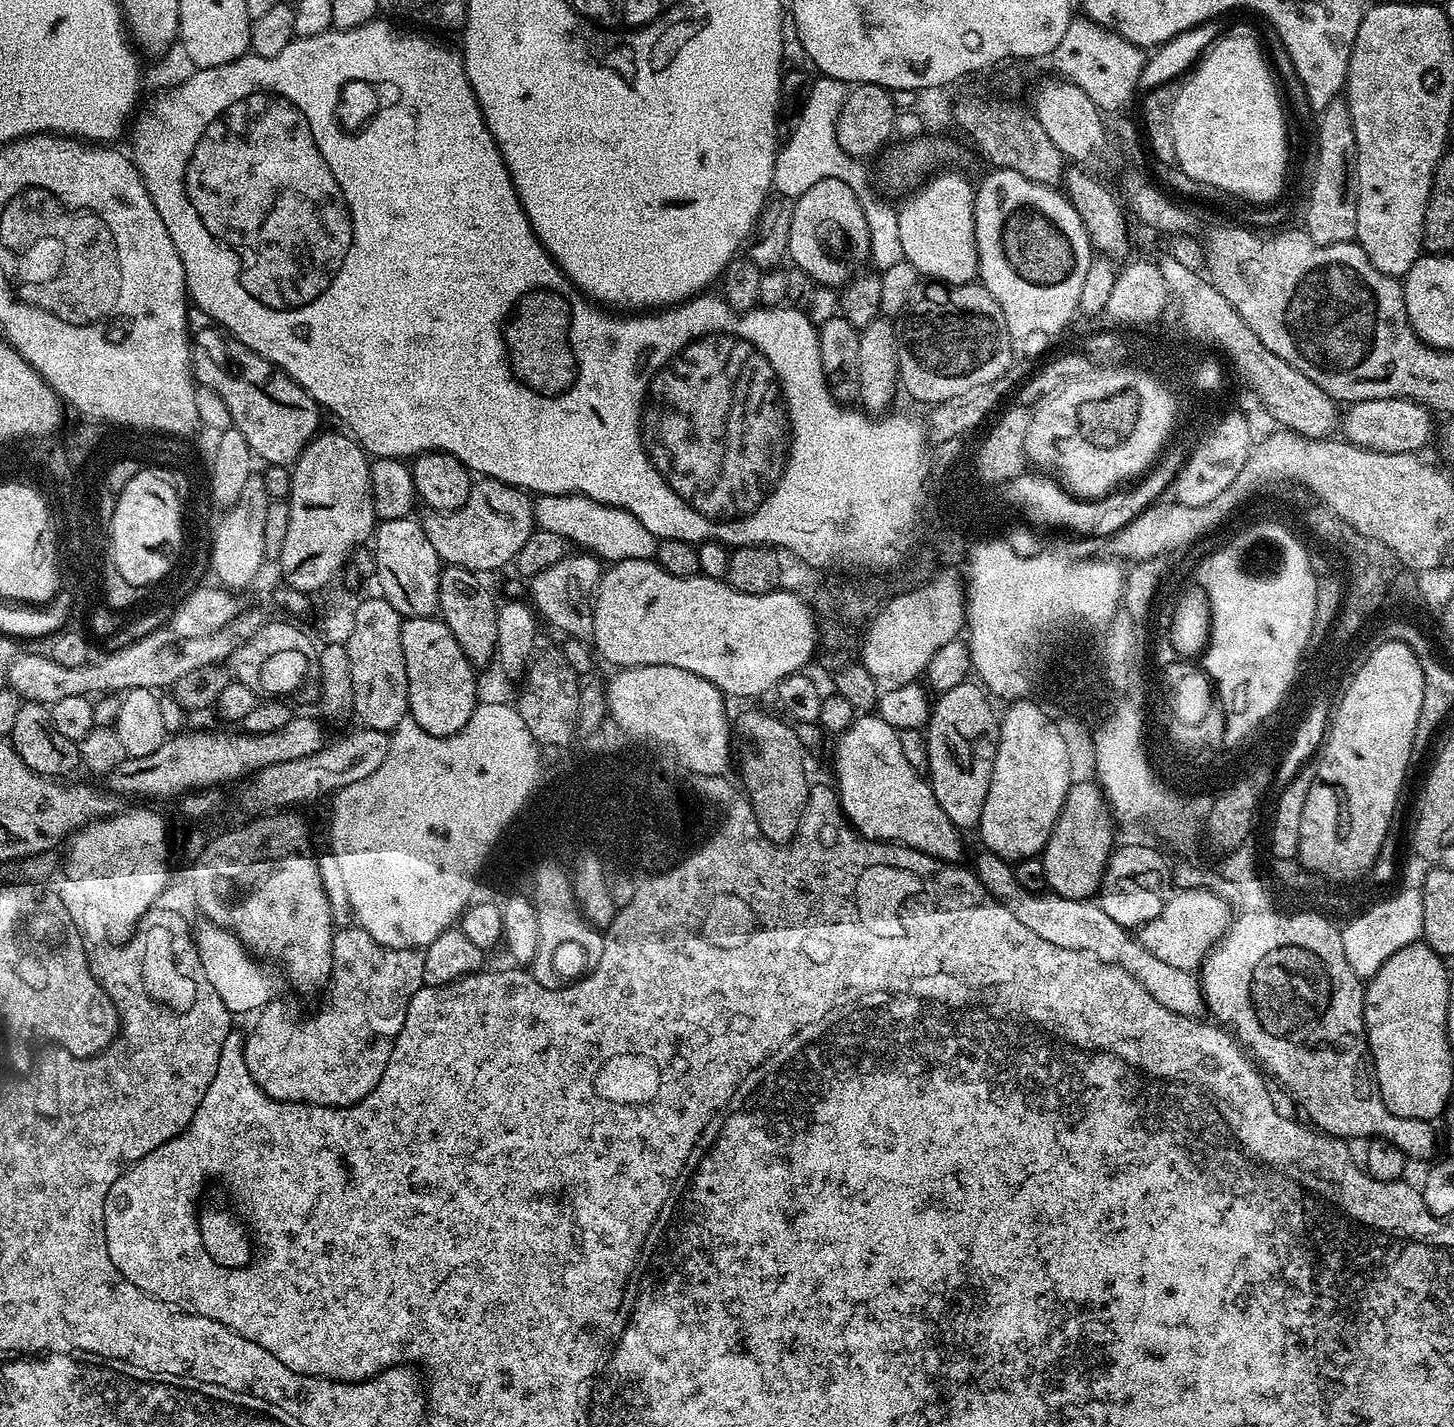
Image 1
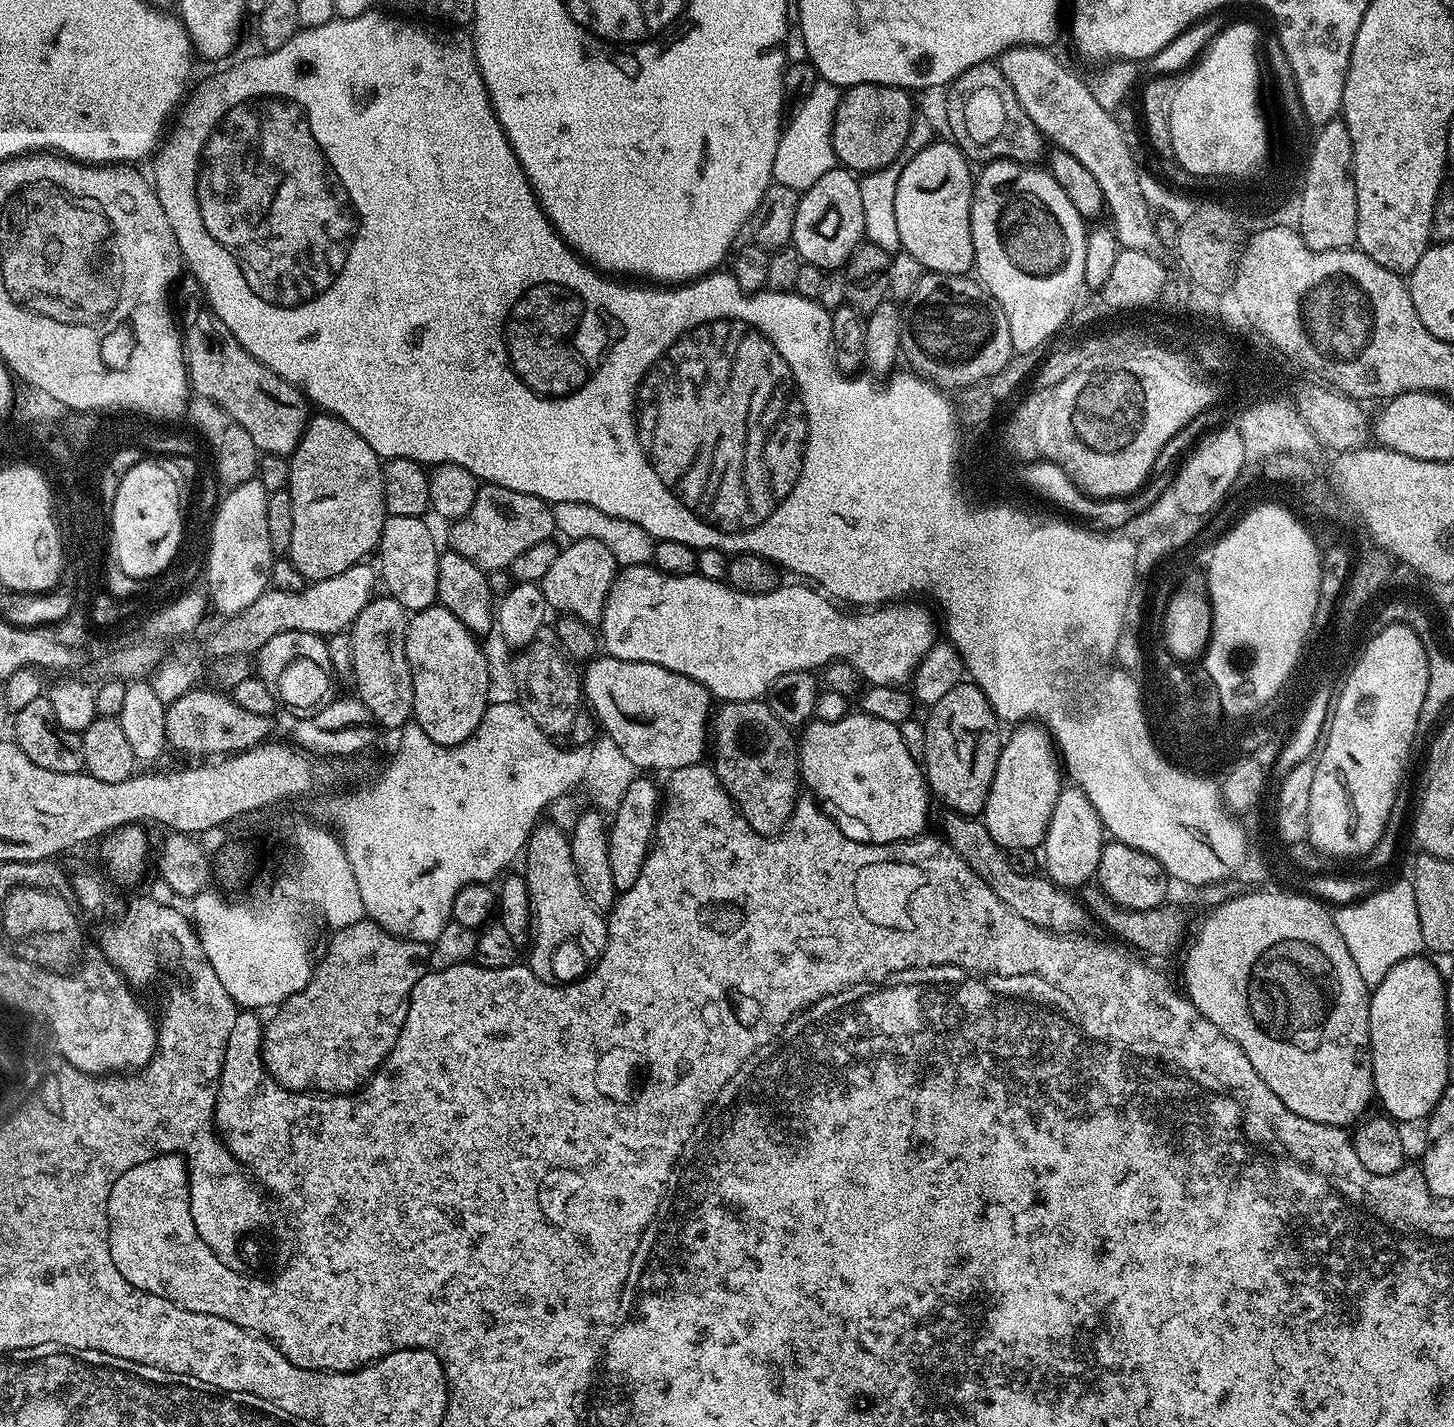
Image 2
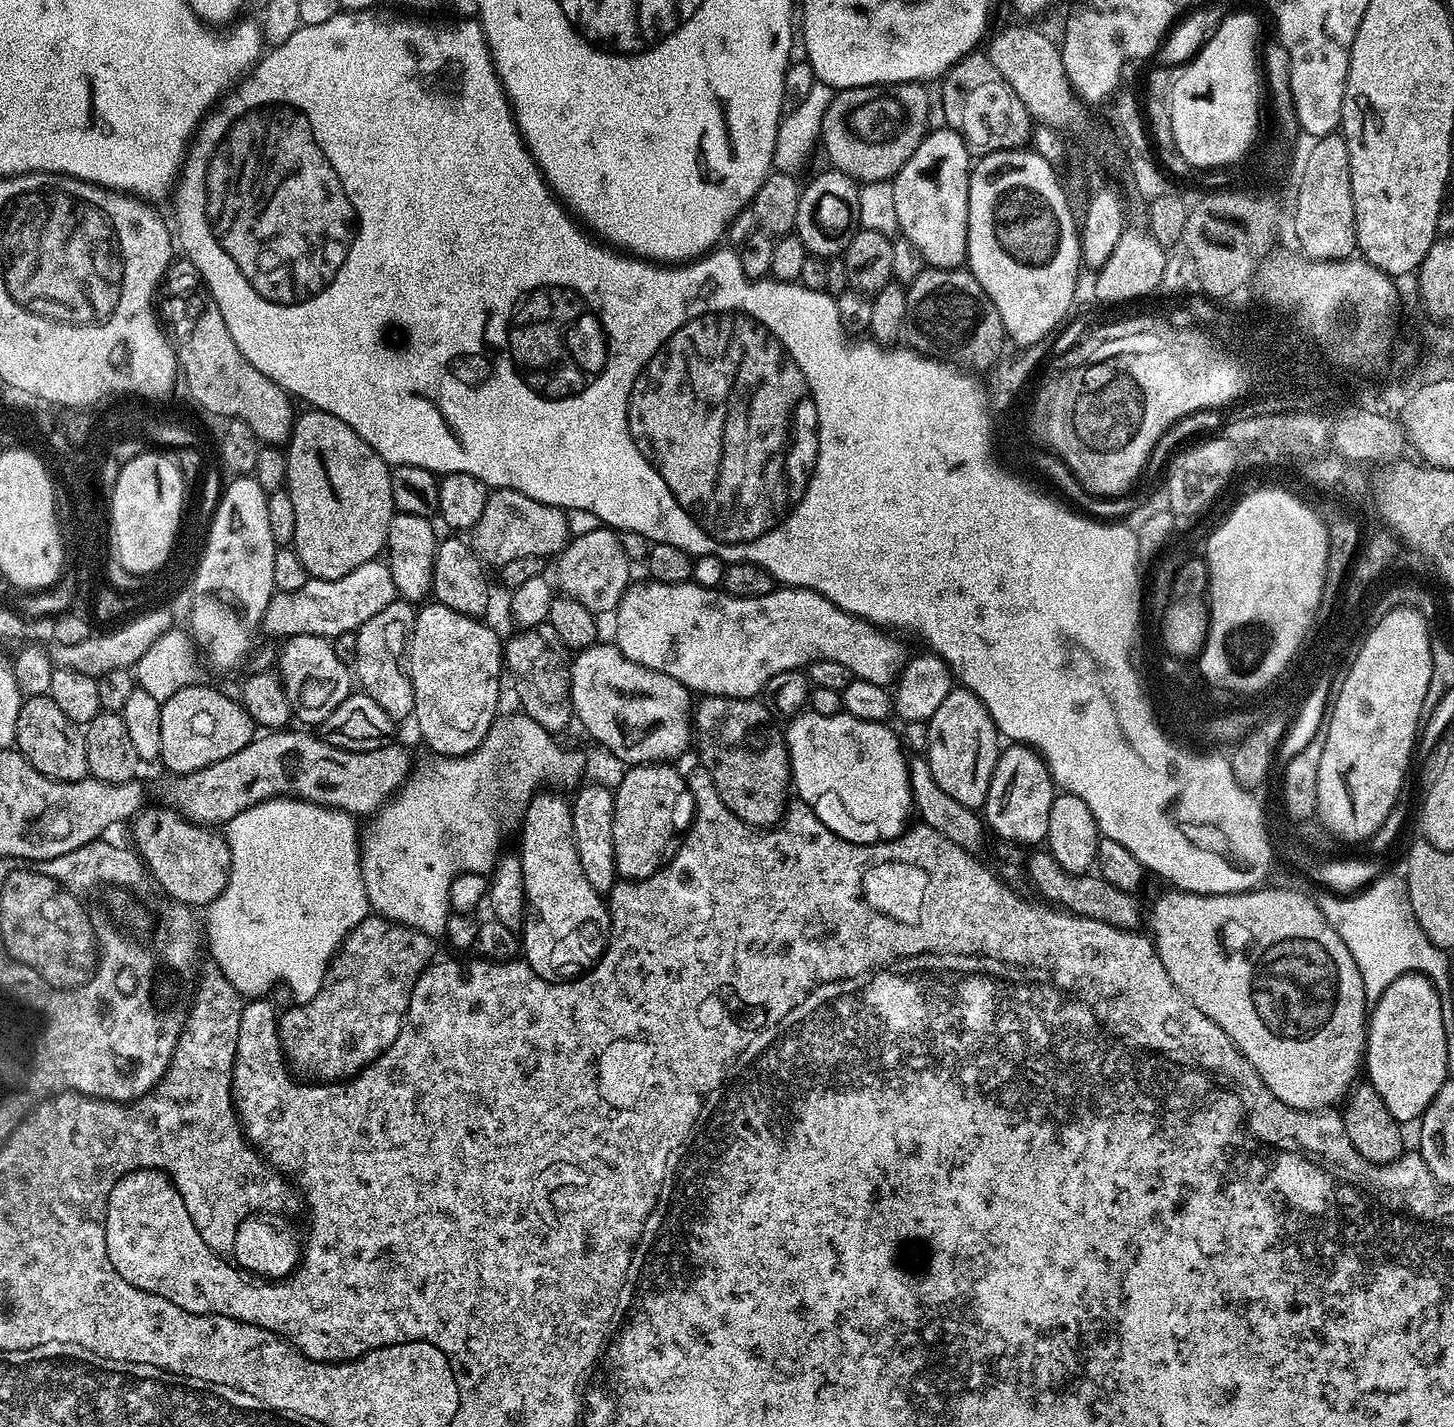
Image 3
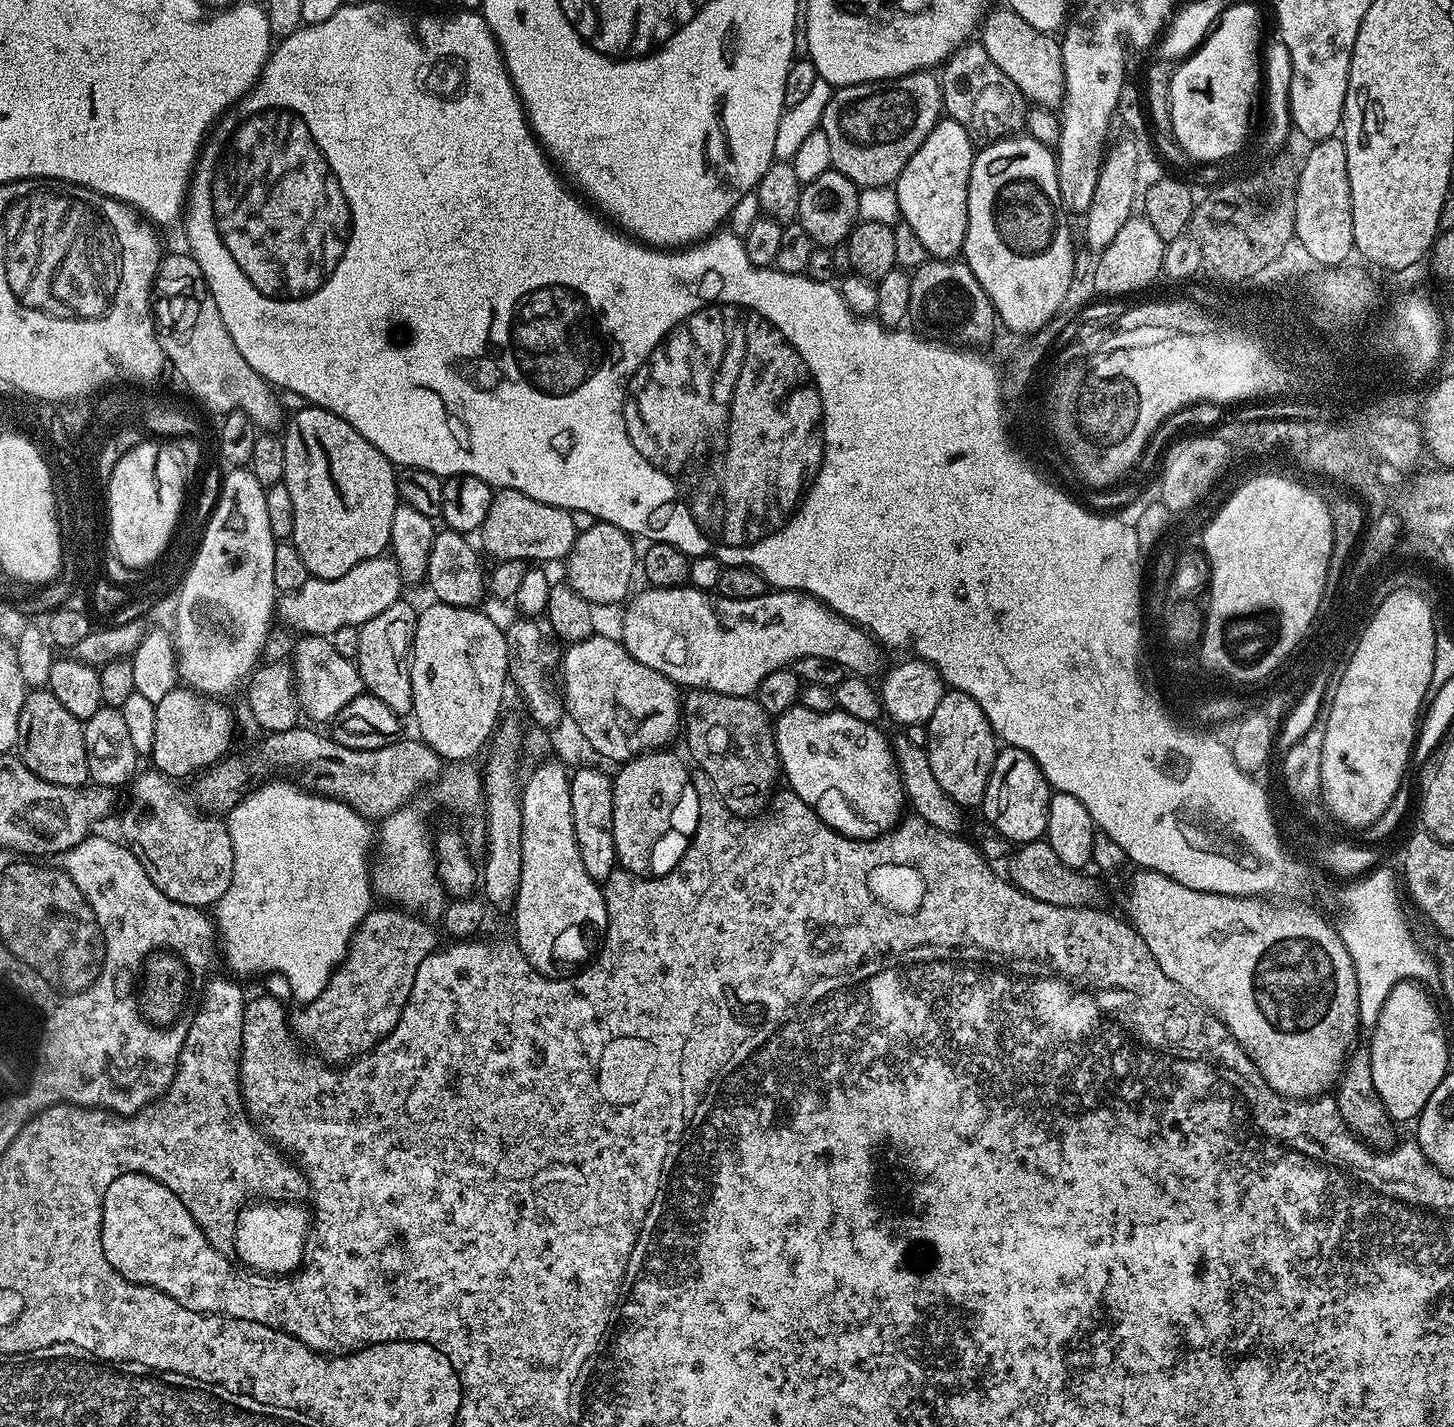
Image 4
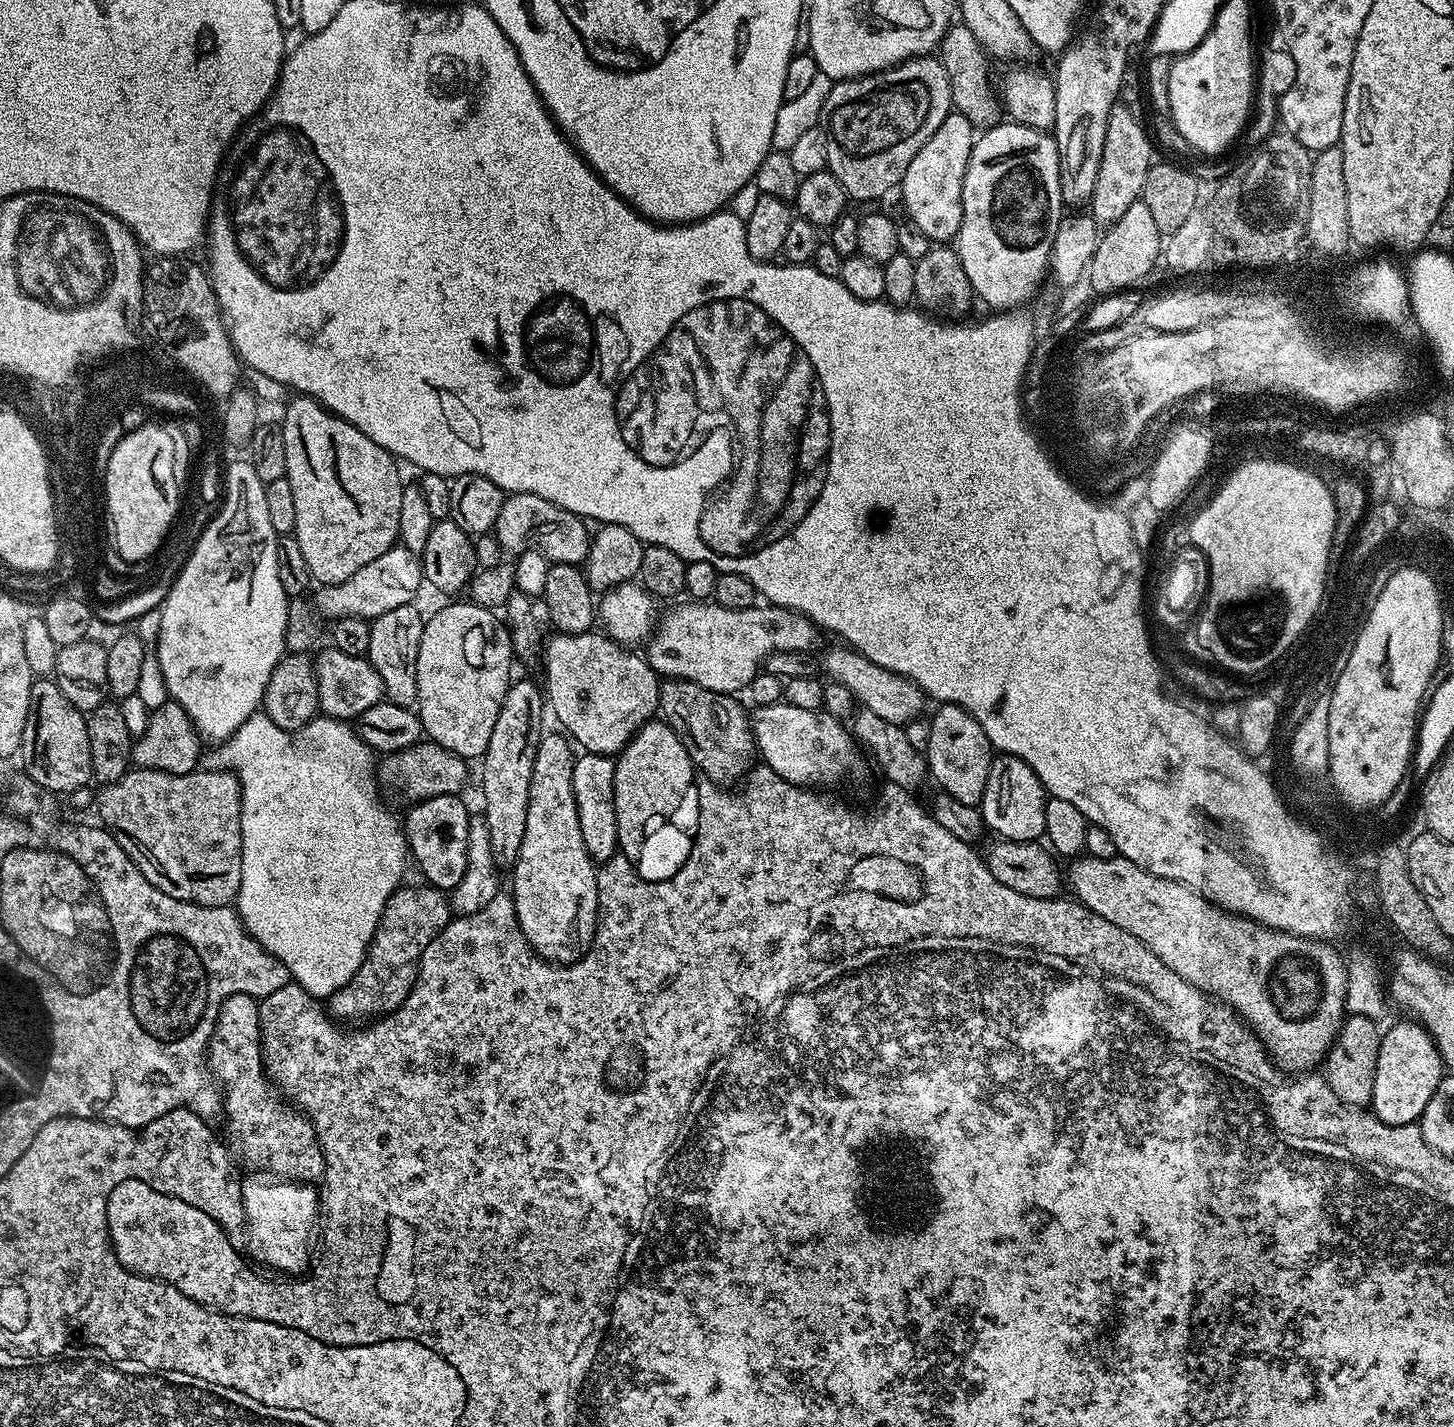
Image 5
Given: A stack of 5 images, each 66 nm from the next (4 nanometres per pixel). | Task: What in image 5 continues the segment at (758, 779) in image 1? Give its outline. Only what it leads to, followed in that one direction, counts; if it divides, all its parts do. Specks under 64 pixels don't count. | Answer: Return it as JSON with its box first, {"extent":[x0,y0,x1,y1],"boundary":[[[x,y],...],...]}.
{"extent":[659,678,757,786],"boundary":[[[664,678],[659,681],[659,711],[680,734],[697,773],[721,786],[745,775],[753,767],[757,755],[756,740],[752,737],[749,713],[732,694],[706,690],[693,680]]]}

